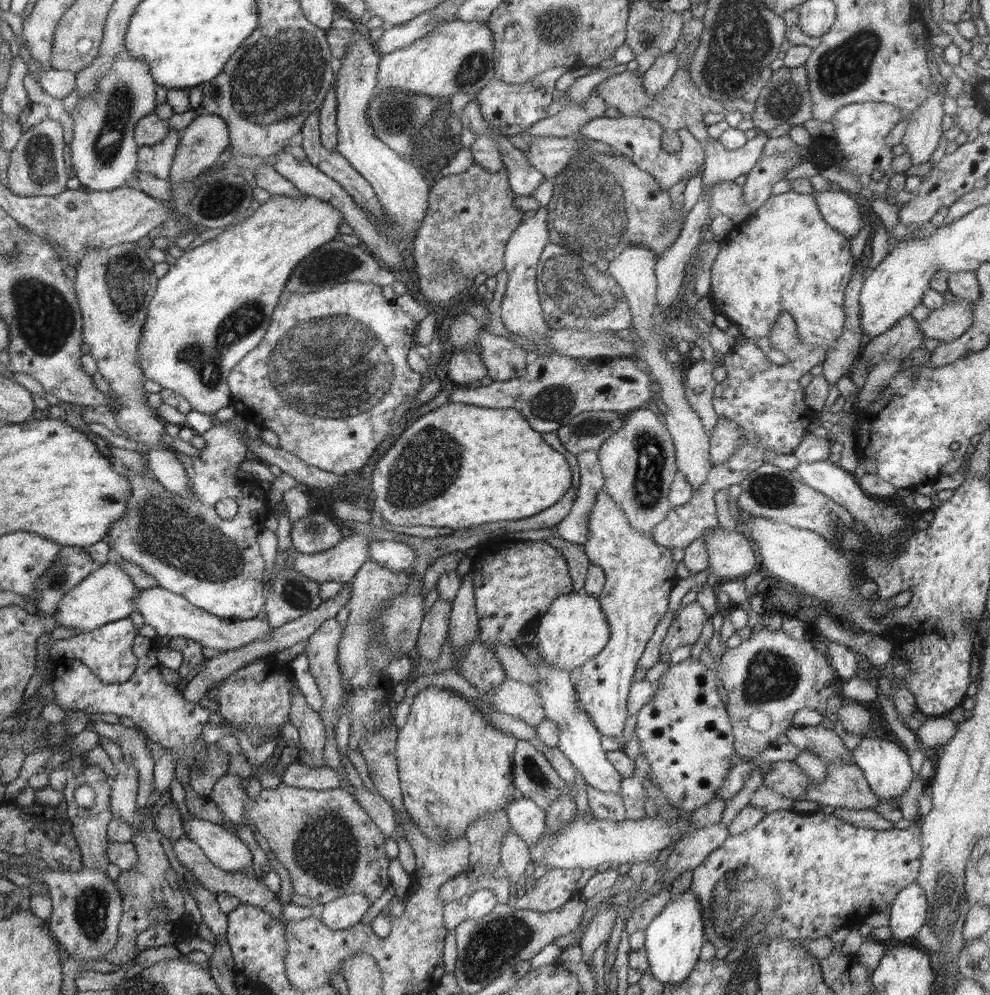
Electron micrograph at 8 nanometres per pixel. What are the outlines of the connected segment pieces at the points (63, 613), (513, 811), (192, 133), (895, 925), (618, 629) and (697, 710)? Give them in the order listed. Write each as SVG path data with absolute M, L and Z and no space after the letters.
M107 563L90 573L80 584L72 587L72 590L57 602L57 626L66 626L73 628L77 633L85 633L131 617L135 612L133 600L137 597L139 588L134 586L133 579L125 572L116 564Z
M517 793L505 808L509 826L527 844L535 844L546 832L545 811L533 800Z
M212 113L194 117L186 129L181 132L178 153L174 160L171 176L168 178L172 185L202 176L228 155L231 141L228 125L221 116Z
M917 883L910 884L901 890L890 907L890 930L892 937L905 941L916 937L926 923L928 900L925 890Z
M604 491L598 492L598 496L596 496L596 502L594 502L594 506L592 506L592 512L590 512L588 518L588 540L583 544L583 549L585 550L586 557L589 559L590 565L594 564L598 566L606 576L603 592L597 597L597 599L599 600L601 609L603 610L607 623L609 624L610 638L608 639L607 645L592 660L589 660L584 666L581 666L580 678L578 678L578 682L576 682L574 686L576 688L576 692L579 694L581 706L586 710L586 713L591 716L591 719L595 724L595 728L604 736L608 735L616 737L620 742L620 750L624 750L624 737L622 737L622 732L624 731L625 723L627 721L626 713L628 712L628 693L630 690L630 685L634 681L634 673L637 670L636 664L638 664L642 653L645 651L647 642L650 640L650 638L652 638L656 626L658 626L658 623L662 620L662 617L669 611L669 594L671 588L679 579L676 573L678 563L674 562L671 549L666 548L665 546L660 546L657 542L653 541L653 538L650 535L637 531L628 522L627 516L622 512L622 508L620 508L620 506L618 506L618 504L616 504L612 498L610 498L610 494L606 494Z
M690 656L676 664L671 663L659 678L658 691L654 693L652 700L633 716L633 731L642 748L641 754L650 763L649 776L655 780L659 792L663 792L669 804L688 814L714 800L716 792L731 771L730 766L733 766L731 756L735 750L735 738L727 706L720 698L714 678L712 670L698 658Z

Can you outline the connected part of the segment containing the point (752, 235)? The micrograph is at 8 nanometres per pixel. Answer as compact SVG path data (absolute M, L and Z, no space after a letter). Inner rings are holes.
M792 190L778 195L771 195L771 197L762 206L759 206L747 219L748 220L741 222L737 226L734 226L733 230L724 237L720 242L720 250L718 250L716 258L714 258L710 265L711 292L709 301L711 302L711 306L713 306L712 308L714 308L716 313L728 318L730 324L740 328L741 334L752 340L758 348L764 351L764 354L770 359L770 362L778 366L784 366L789 361L788 356L780 349L774 348L771 343L771 330L773 330L775 320L777 320L777 316L779 316L781 312L791 314L795 322L799 342L811 344L811 346L817 346L817 348L826 348L826 351L828 351L838 340L839 335L843 333L843 329L845 328L845 290L851 279L853 267L856 265L856 262L853 260L853 254L851 253L852 240L846 238L846 235L840 234L838 230L834 230L832 226L829 226L824 221L814 197L811 194L798 194Z

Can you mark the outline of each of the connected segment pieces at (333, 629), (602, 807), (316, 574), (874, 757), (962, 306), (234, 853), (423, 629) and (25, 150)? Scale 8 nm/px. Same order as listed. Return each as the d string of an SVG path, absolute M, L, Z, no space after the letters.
M328 620L322 623L316 632L307 638L308 645L306 645L306 649L303 653L306 653L309 662L309 671L310 674L315 678L316 684L319 686L321 690L322 697L324 698L324 706L322 706L322 710L319 713L321 719L323 720L323 724L325 725L325 734L326 734L326 725L330 723L334 723L334 727L336 729L336 723L342 714L342 685L340 684L340 671L337 663L337 646L341 637L340 632L342 632L342 628L340 627L340 623L336 620Z
M587 782L586 794L589 802L589 808L594 818L598 820L607 821L620 821L626 820L626 808L624 807L624 801L618 794L608 794L602 792L594 786L590 786Z
M356 529L346 531L341 544L322 553L298 553L291 559L291 566L296 573L318 583L348 583L370 560L367 549L370 541Z
M874 737L861 740L851 752L855 763L863 770L863 775L873 790L873 793L884 802L899 798L914 780L915 774L910 767L909 752L902 749L899 744L884 737Z
M955 301L945 302L942 308L932 310L926 319L919 322L919 329L926 339L950 342L960 338L973 321L972 304Z
M190 815L190 817L183 822L185 830L185 836L188 837L194 844L197 844L203 853L222 870L230 871L231 873L241 872L247 866L252 865L252 854L247 844L244 844L242 840L238 839L235 833L232 833L228 829L198 818L196 815Z
M439 598L423 616L415 644L423 660L434 662L440 654L442 645L447 642L451 604L449 600Z
M50 118L31 126L21 134L17 145L11 150L8 165L8 186L15 195L22 197L56 196L67 189L64 170L64 134L61 122Z

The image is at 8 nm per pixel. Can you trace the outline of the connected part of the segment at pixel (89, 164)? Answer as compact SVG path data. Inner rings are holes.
M123 45L121 54L96 83L96 89L79 98L71 113L74 119L74 137L69 145L72 172L87 189L100 192L120 189L138 169L139 146L134 129L141 118L154 112L156 106L156 83L148 65L143 58L137 60L137 56L131 56Z

